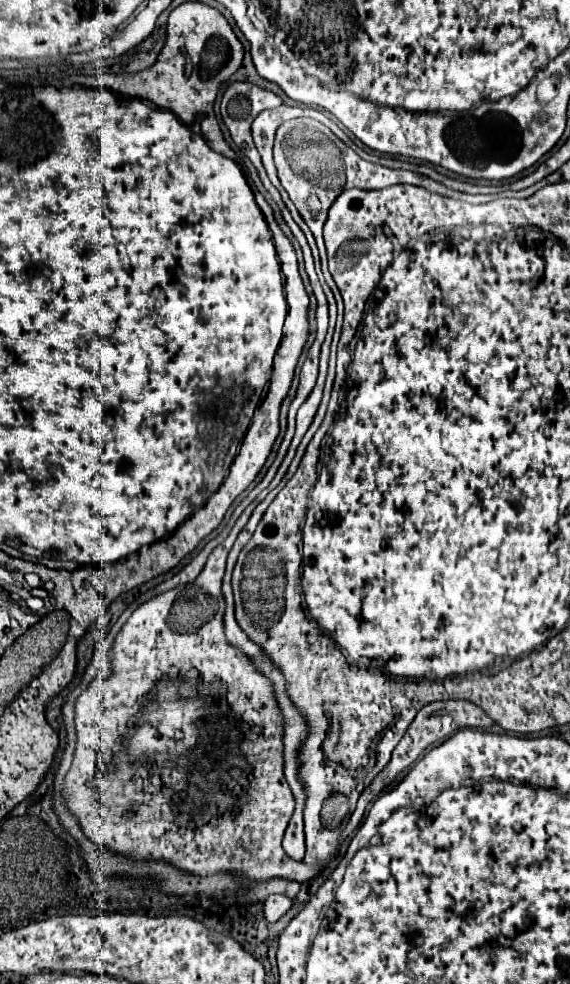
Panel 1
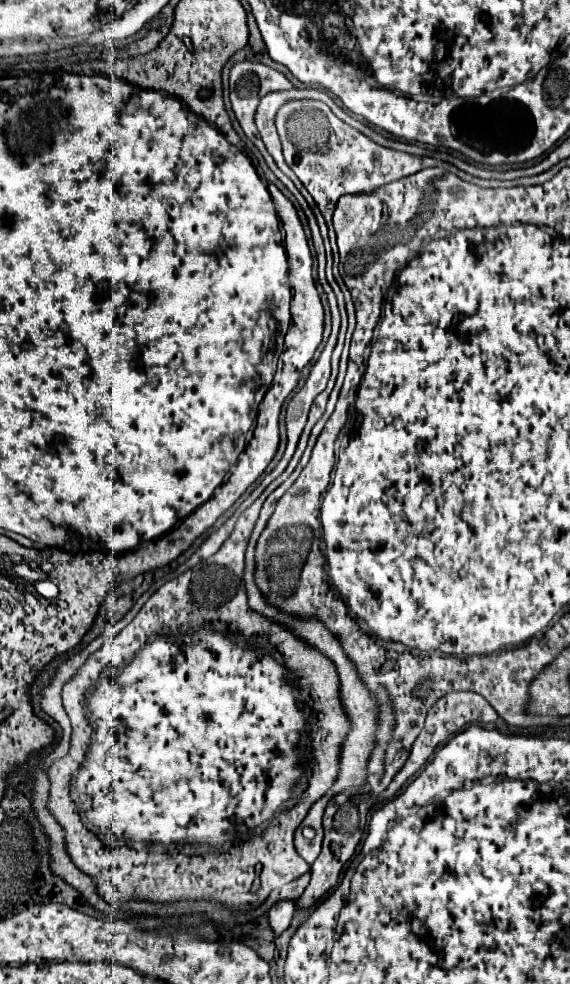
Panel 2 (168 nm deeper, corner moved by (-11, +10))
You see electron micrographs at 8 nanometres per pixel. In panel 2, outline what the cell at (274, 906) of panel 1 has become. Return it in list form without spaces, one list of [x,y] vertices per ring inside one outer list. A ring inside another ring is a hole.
[[[280,900],[270,908],[268,918],[270,918],[270,926],[272,926],[274,934],[282,934],[290,926],[294,910],[296,910],[294,900]]]

